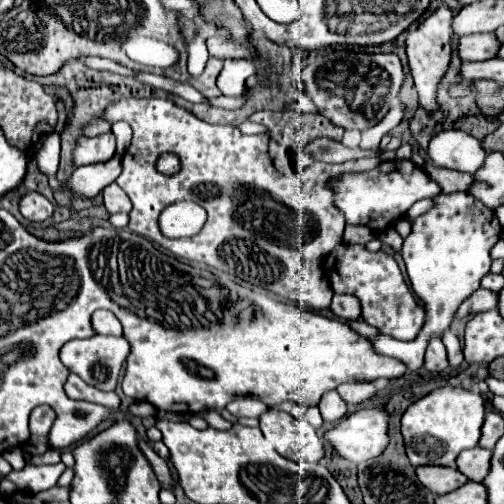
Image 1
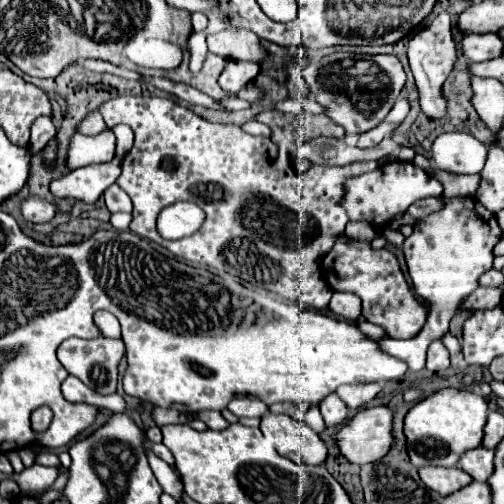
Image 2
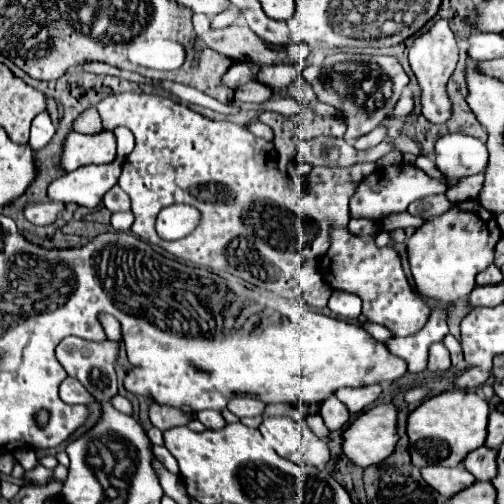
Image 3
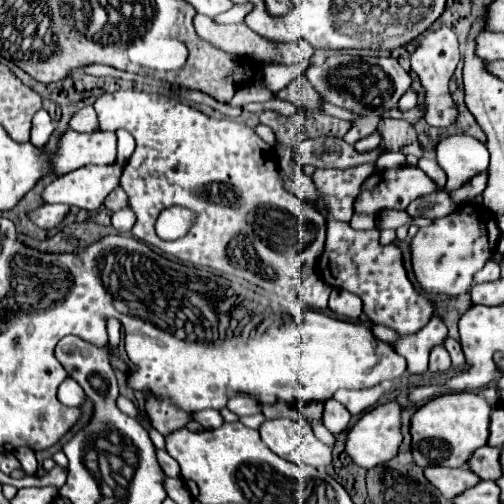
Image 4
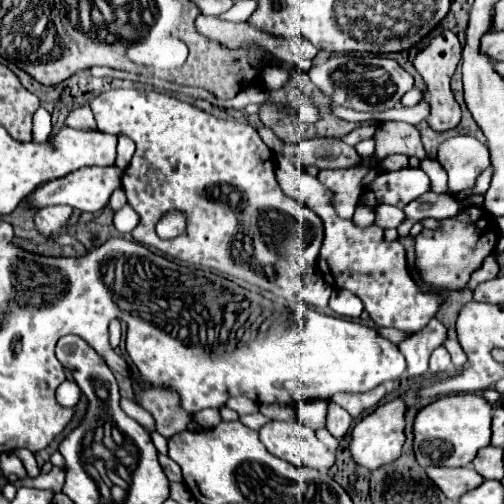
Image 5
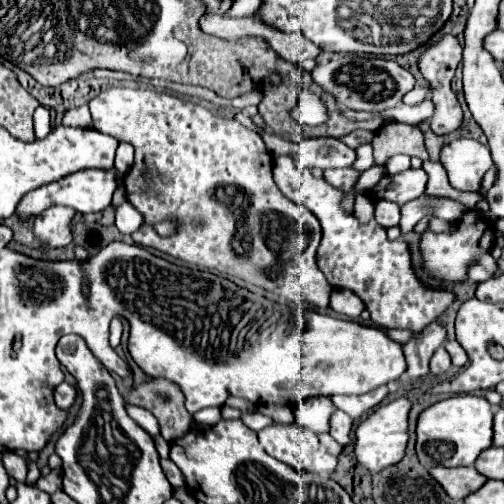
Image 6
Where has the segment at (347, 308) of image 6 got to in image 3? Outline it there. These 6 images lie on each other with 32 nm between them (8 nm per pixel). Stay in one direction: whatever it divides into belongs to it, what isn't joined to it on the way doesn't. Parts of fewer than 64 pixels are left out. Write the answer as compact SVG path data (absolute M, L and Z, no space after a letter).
M332 292L332 298L328 302L328 308L336 314L336 316L342 316L346 320L358 320L360 316L360 298L358 296L352 296L350 292Z

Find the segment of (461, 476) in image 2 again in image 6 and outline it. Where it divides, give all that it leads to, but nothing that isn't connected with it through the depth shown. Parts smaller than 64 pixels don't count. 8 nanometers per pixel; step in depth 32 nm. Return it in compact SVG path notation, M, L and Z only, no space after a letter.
M434 466L428 472L444 488L444 492L448 492L448 496L452 496L452 500L462 500L464 496L478 490L486 482L486 476L478 474L478 470L474 466L466 466L466 468Z

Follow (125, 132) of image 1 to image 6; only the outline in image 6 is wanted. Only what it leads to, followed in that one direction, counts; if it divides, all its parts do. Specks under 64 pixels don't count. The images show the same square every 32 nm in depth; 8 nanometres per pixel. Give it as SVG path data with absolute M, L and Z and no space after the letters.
M120 142L118 152L116 152L116 168L120 176L124 176L126 170L132 166L132 160L134 160L134 146L128 142Z

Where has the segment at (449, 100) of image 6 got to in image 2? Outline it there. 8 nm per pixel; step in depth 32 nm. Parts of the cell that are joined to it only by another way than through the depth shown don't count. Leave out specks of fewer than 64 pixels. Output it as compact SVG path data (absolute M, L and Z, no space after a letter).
M448 12L430 16L420 28L414 28L412 34L408 34L408 60L410 60L414 80L416 80L418 94L420 94L422 112L430 118L444 116L446 102L440 96L440 88L456 60L456 42L452 36L452 16Z

